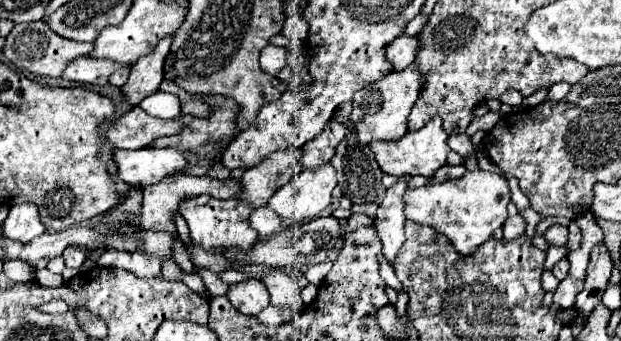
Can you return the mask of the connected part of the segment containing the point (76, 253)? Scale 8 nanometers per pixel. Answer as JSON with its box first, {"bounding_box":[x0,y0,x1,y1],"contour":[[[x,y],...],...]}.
{"bounding_box":[62,246,86,268],"contour":[[[68,246],[68,248],[62,252],[62,256],[64,256],[68,268],[80,268],[82,262],[84,262],[84,258],[86,258],[84,250],[78,248],[78,246]]]}

